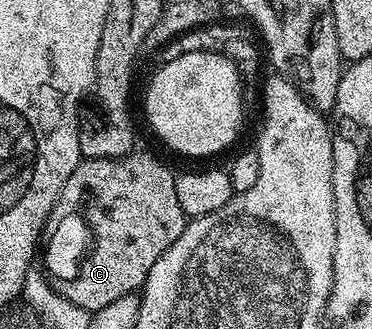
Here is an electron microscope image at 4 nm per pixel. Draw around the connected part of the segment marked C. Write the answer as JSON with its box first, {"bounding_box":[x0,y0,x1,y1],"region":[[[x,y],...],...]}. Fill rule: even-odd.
{"bounding_box":[44,152,188,312],"region":[[[141,152],[128,154],[123,159],[88,158],[79,162],[76,172],[72,172],[68,184],[64,184],[58,203],[54,205],[54,211],[50,213],[48,233],[44,238],[44,250],[46,246],[46,266],[44,265],[44,270],[53,279],[56,292],[60,292],[60,296],[72,300],[72,304],[80,304],[80,308],[93,312],[100,308],[108,308],[108,304],[120,300],[120,296],[141,291],[148,272],[152,272],[152,264],[156,264],[156,260],[160,260],[160,256],[164,256],[164,252],[178,239],[180,232],[184,232],[188,221],[184,208],[180,208],[180,199],[176,197],[175,177],[175,171],[170,171],[160,159],[153,158],[150,154],[141,154]]]}

